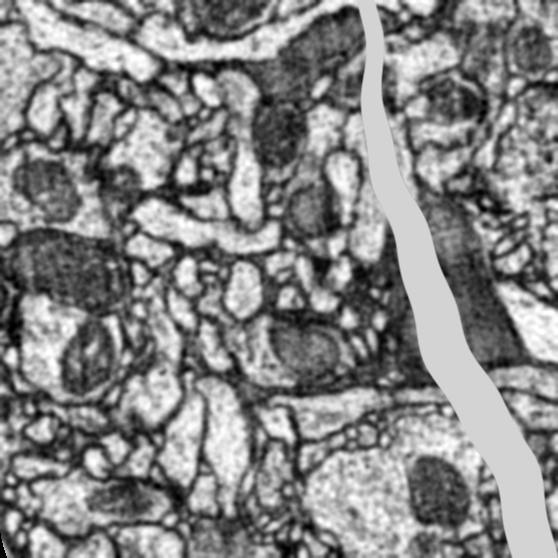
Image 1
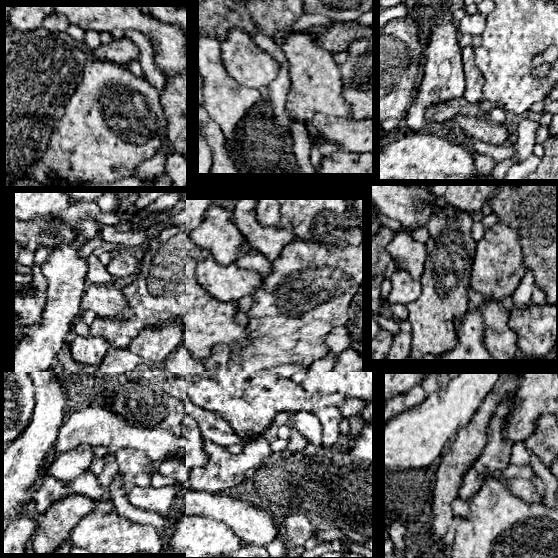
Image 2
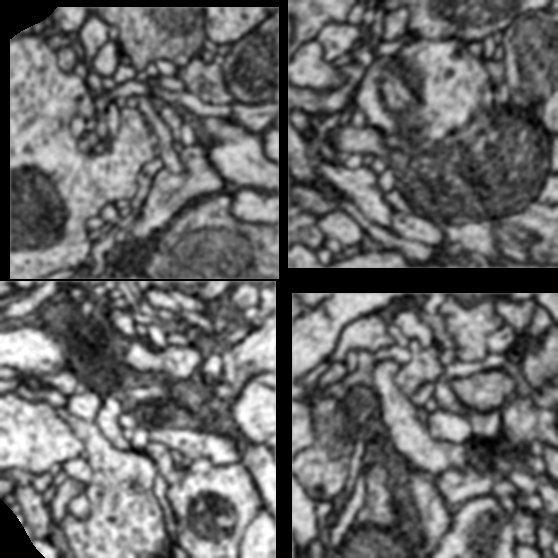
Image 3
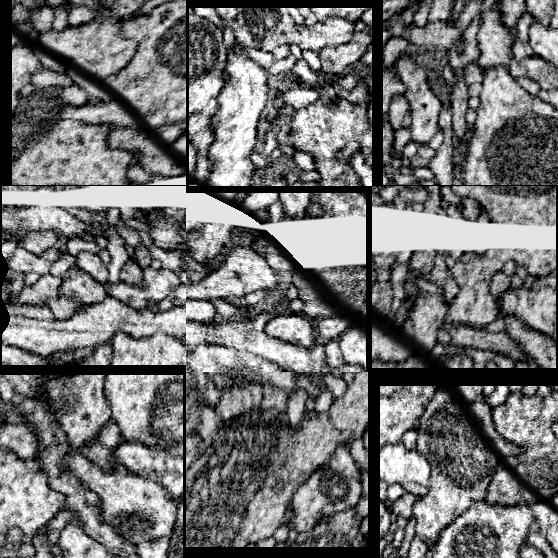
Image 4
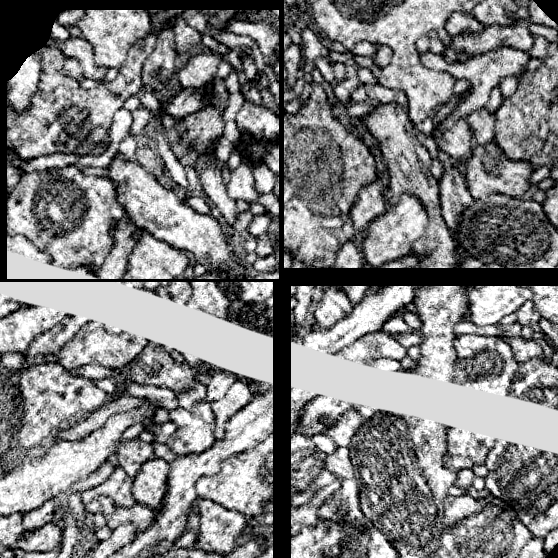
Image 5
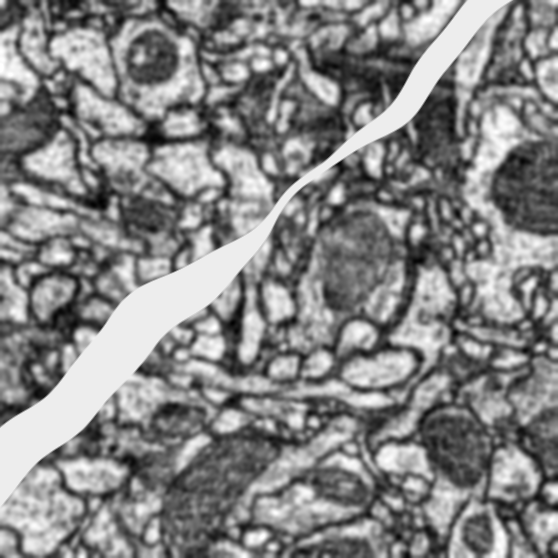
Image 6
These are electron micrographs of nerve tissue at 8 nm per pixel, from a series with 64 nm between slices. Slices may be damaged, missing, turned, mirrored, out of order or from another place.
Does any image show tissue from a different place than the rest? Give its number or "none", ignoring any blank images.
none

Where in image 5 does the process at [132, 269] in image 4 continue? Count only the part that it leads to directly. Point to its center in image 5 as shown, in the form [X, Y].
[163, 431]

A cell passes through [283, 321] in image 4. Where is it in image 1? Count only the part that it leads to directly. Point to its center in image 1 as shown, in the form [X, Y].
[186, 276]

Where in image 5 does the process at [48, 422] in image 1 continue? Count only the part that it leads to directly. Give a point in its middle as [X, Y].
[525, 348]

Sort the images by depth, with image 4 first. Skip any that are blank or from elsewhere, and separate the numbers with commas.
4, 5, 6, 3, 2, 1

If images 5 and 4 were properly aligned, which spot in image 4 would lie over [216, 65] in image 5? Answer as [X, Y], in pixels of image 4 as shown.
[367, 106]

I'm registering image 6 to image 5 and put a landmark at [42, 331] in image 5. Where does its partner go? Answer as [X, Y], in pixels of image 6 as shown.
[97, 115]

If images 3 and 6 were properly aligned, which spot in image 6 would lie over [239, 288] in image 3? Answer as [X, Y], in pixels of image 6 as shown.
[307, 258]

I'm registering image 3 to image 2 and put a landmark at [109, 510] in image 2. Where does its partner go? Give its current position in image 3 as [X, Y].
[448, 354]

